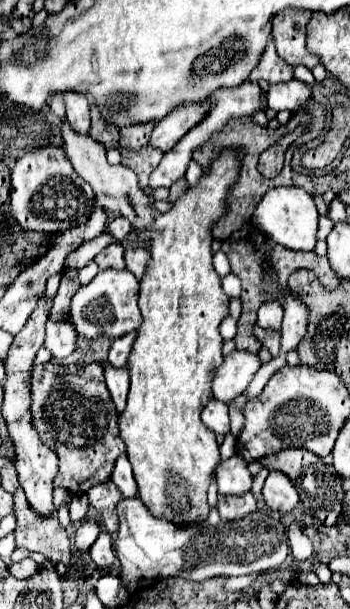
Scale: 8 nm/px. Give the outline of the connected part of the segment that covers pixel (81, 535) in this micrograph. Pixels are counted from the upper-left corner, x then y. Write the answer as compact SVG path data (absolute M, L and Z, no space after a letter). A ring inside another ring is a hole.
M83 521L75 533L75 547L81 553L85 553L91 547L91 543L97 539L99 533L101 533L101 529L95 521Z

